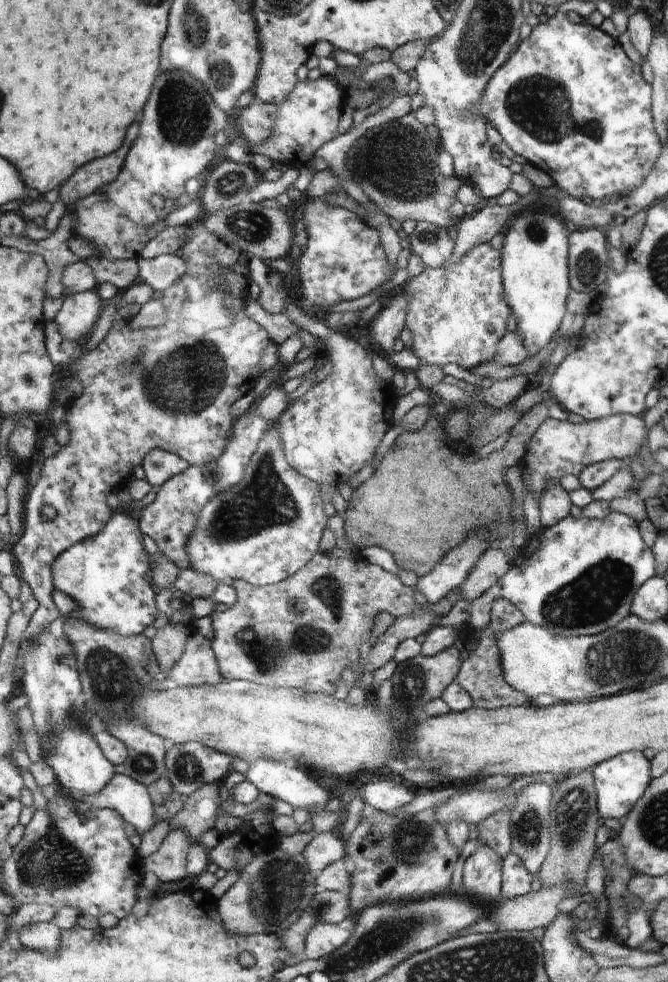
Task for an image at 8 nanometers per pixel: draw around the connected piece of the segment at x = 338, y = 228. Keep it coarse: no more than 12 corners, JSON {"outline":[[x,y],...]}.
{"outline":[[303,198],[304,310],[380,288],[396,273],[374,228]]}

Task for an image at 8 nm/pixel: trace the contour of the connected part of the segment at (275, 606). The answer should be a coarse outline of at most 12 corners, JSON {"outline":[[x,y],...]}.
{"outline":[[359,556],[231,580],[224,679],[332,695],[374,618],[418,610]]}

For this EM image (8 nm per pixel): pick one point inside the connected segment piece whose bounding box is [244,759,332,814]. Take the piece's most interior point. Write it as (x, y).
(293, 785)

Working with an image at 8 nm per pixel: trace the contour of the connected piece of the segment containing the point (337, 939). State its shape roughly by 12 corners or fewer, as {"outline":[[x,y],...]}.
{"outline":[[315,924],[303,954],[326,958],[350,938],[338,924]]}

